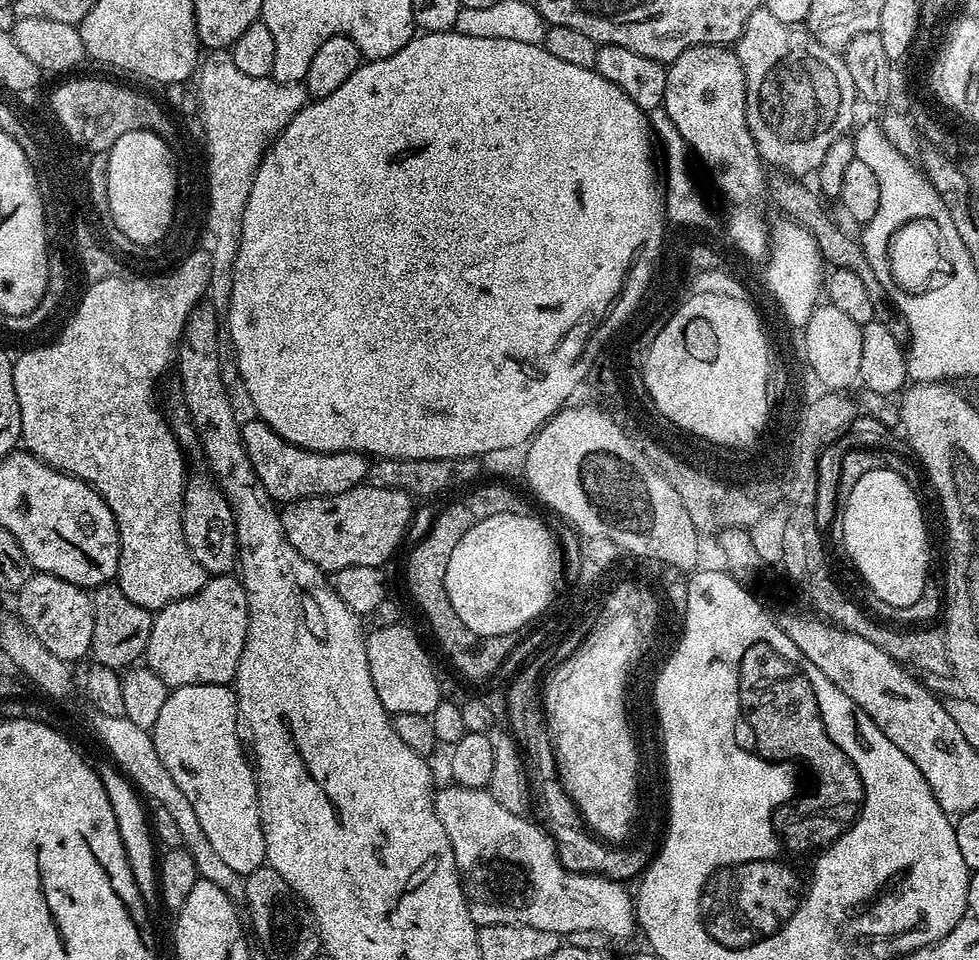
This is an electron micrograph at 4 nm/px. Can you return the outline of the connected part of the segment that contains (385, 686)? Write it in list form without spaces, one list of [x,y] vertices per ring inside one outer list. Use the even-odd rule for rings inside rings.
[[[403,623],[385,628],[373,627],[366,636],[366,658],[370,662],[370,678],[378,690],[378,702],[390,714],[422,714],[431,716],[442,699],[436,668],[424,644]]]

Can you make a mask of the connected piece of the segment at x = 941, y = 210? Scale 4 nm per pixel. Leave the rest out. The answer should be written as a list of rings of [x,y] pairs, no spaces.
[[[879,123],[864,124],[858,128],[855,129],[856,134],[854,132],[855,159],[866,162],[866,166],[870,166],[870,170],[874,170],[878,178],[878,211],[874,218],[863,225],[863,229],[868,232],[868,251],[864,253],[864,257],[866,262],[870,262],[870,270],[874,270],[874,278],[878,278],[880,285],[886,284],[888,288],[892,288],[892,283],[888,280],[888,265],[884,260],[884,248],[892,229],[901,221],[930,218],[938,224],[938,230],[944,228],[942,232],[948,232],[948,236],[952,236],[954,221],[950,219],[950,210],[946,210],[942,198],[938,198],[934,186],[923,171],[909,157],[900,155],[898,149],[886,138]]]

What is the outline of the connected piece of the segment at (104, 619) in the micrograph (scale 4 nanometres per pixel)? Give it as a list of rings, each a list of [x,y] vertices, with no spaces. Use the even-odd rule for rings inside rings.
[[[116,582],[100,585],[91,593],[91,597],[94,610],[91,659],[102,666],[110,666],[117,670],[133,667],[143,657],[146,646],[150,642],[153,613],[130,602],[130,598],[122,594],[119,583]]]

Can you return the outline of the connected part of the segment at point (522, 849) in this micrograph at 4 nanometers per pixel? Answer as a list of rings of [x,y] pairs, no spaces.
[[[455,782],[449,785],[449,788],[435,793],[436,813],[442,826],[446,826],[446,838],[450,838],[454,850],[470,918],[477,926],[521,924],[559,934],[574,930],[602,930],[602,934],[609,938],[628,936],[637,931],[634,900],[623,883],[604,876],[582,876],[579,872],[566,870],[556,853],[556,843],[535,819],[510,814],[510,810],[498,806],[492,793],[485,789],[464,788]]]

